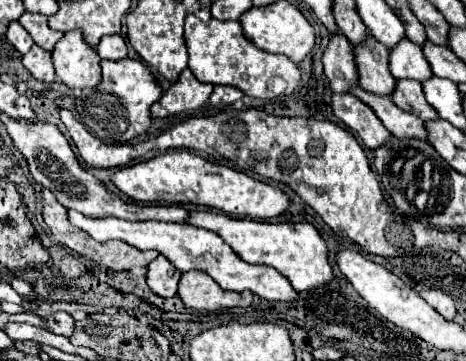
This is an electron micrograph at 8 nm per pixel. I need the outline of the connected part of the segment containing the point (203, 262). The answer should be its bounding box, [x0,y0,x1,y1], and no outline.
[68,211,298,301]

